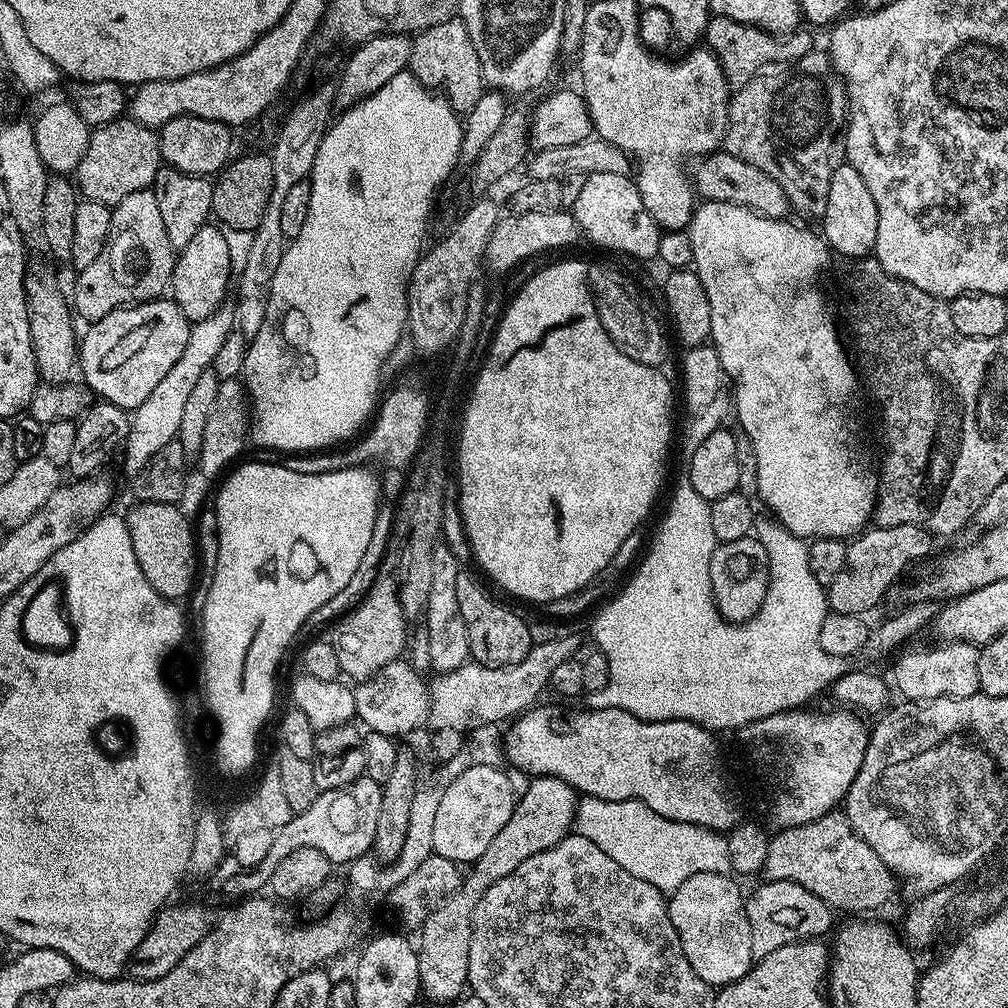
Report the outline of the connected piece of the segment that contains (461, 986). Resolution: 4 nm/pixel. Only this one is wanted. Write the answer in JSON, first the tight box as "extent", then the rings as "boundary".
{"extent":[418,776,578,1004],"boundary":[[[538,776],[527,782],[528,789],[519,793],[510,822],[498,830],[490,846],[486,846],[486,854],[472,861],[458,890],[429,913],[418,929],[420,991],[436,1004],[448,1004],[451,1000],[456,1002],[465,995],[470,970],[470,938],[474,934],[472,915],[476,913],[486,890],[490,890],[494,882],[502,882],[506,874],[514,874],[526,858],[534,858],[534,854],[542,854],[542,850],[550,850],[550,846],[573,831],[578,803],[576,789],[562,782],[562,778],[553,776]]]}

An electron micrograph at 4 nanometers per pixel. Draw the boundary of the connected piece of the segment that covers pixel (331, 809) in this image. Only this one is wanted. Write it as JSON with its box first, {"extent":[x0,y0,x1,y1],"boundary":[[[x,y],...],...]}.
{"extent":[259,774,382,874],"boundary":[[[367,774],[346,786],[321,792],[314,798],[312,805],[292,815],[290,822],[286,822],[286,826],[278,830],[274,846],[270,846],[270,854],[262,858],[259,867],[265,870],[265,873],[271,874],[278,866],[278,862],[282,862],[282,858],[294,854],[294,850],[299,848],[319,850],[336,866],[340,864],[348,866],[353,860],[367,857],[373,851],[382,794],[381,785],[371,780]]]}

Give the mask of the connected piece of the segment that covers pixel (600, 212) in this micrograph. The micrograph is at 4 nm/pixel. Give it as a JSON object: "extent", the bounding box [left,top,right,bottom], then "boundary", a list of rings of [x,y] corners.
{"extent":[570,172,662,260],"boundary":[[[593,172],[576,201],[570,205],[570,211],[585,241],[593,240],[600,248],[625,252],[636,260],[658,257],[662,229],[656,225],[654,218],[650,218],[646,206],[642,206],[642,194],[638,194],[636,181],[631,175]]]}

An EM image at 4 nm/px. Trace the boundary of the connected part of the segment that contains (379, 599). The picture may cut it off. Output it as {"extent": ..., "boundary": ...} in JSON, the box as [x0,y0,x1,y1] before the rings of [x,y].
{"extent":[330,574,410,682],"boundary":[[[388,574],[377,575],[363,599],[330,628],[330,639],[338,654],[340,671],[345,677],[353,676],[356,682],[375,676],[390,662],[401,659],[410,640],[410,624],[399,604],[397,581],[391,575],[384,575]]]}

